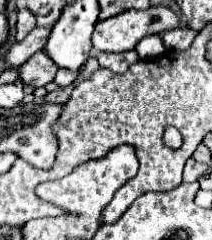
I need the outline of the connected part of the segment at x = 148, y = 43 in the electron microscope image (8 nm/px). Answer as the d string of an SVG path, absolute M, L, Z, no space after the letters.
M160 34L143 38L135 50L138 52L141 60L155 60L166 52Z

